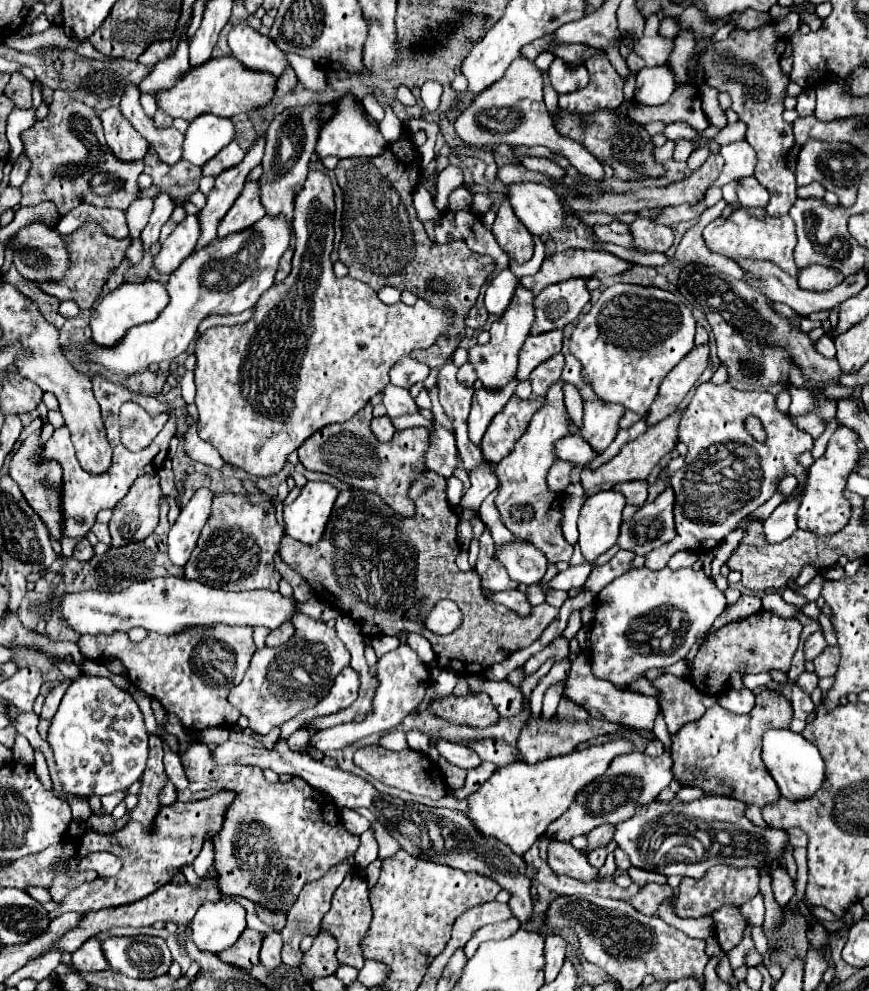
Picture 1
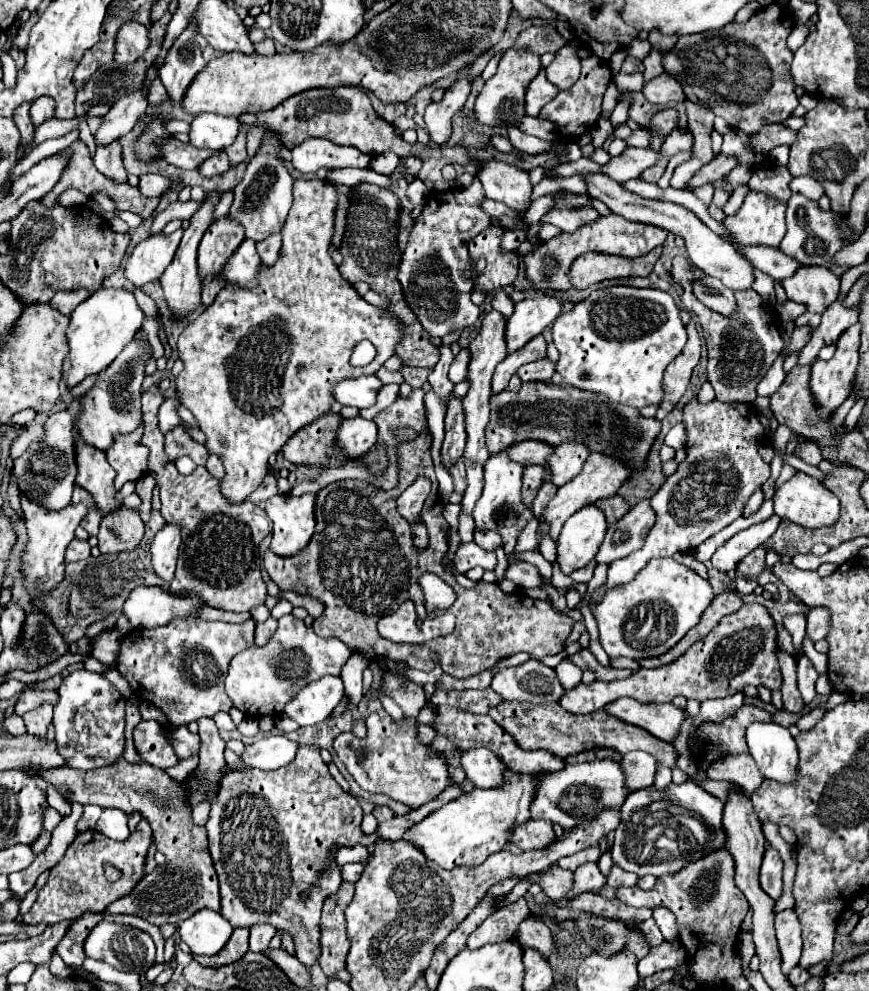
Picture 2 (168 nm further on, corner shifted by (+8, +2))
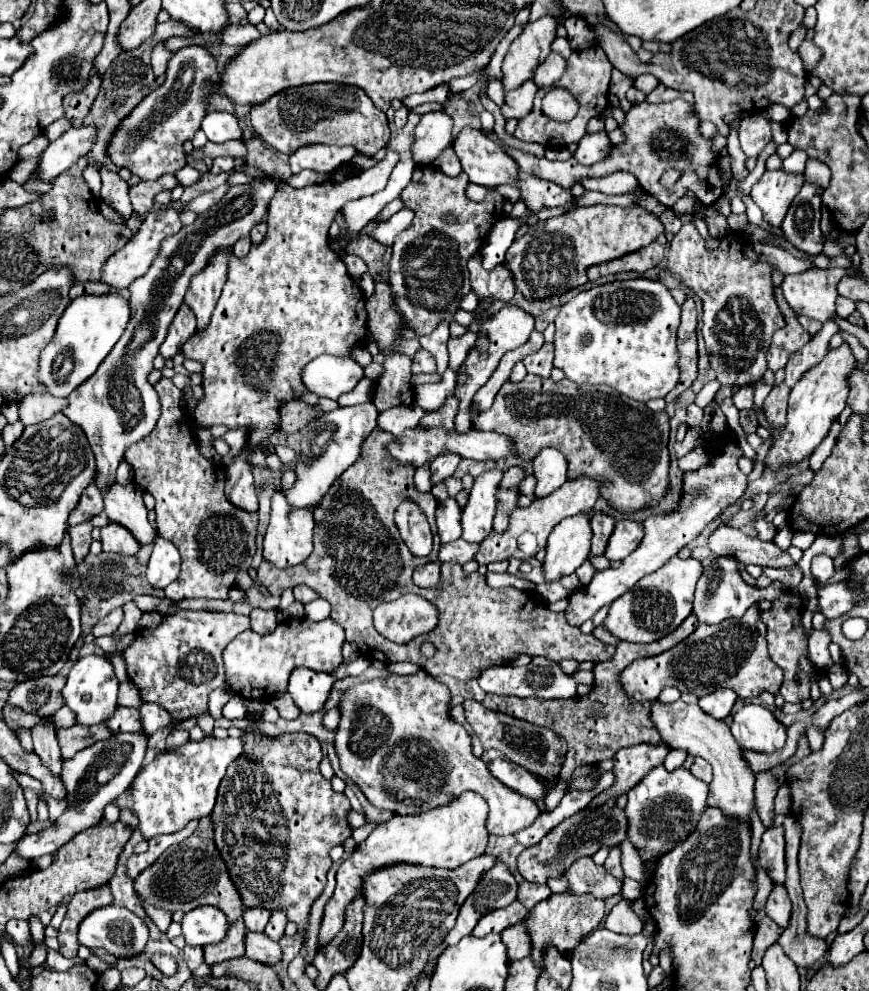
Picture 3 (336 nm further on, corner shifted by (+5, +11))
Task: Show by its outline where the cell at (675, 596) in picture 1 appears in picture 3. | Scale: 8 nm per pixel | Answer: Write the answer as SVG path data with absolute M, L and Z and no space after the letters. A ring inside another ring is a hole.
M672 557L658 571L642 577L636 585L638 589L630 589L622 597L618 597L610 605L610 611L602 627L608 629L620 641L630 641L630 643L652 643L666 637L692 613L694 589L702 573L704 573L704 567L698 559ZM646 587L658 587L658 591L650 591Z

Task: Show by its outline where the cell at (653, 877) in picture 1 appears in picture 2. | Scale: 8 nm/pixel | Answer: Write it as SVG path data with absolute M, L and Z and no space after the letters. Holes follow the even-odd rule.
M613 864L611 872L607 874L607 886L609 888L619 888L619 886L635 886L639 878L635 874L629 874L625 870L621 870L617 864Z

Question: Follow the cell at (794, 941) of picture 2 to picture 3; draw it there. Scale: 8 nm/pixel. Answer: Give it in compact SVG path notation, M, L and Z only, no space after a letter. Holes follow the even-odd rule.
M774 885L774 891L770 893L770 897L766 901L766 913L780 927L788 927L790 925L792 903L790 903L790 897L788 897L788 893L786 893L786 889L782 885Z

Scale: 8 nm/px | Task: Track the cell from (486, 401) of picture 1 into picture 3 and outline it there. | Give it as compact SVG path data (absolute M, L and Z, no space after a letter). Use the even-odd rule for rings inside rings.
M446 451L446 453L438 455L432 461L432 465L430 465L430 469L432 469L432 483L440 483L446 477L450 477L456 471L458 463L460 463L460 455L456 455L452 451Z

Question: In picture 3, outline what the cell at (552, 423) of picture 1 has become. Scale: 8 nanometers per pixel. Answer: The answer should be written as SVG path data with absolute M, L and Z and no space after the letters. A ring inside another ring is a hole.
M490 469L476 479L468 503L462 511L462 539L480 543L492 531L492 521L498 507L496 493L500 489L502 477L502 469Z

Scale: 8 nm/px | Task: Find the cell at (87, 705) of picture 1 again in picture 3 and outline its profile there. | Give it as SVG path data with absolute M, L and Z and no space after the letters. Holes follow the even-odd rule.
M100 655L80 657L68 673L66 685L62 689L62 697L64 697L64 703L70 707L70 711L76 715L78 725L90 727L90 725L106 723L118 707L118 703L116 703L118 679L114 675L112 663L106 657L100 657Z

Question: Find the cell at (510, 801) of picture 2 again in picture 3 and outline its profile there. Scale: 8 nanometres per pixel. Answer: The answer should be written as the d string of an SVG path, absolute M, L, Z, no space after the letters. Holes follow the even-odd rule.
M466 791L448 805L434 807L426 813L416 815L394 815L390 821L380 823L364 843L340 865L336 873L336 891L324 909L324 919L320 927L320 945L326 945L336 931L344 925L344 909L348 901L362 889L362 877L370 871L390 865L390 863L420 863L430 867L456 869L470 859L476 859L486 853L488 845L488 803L482 795Z

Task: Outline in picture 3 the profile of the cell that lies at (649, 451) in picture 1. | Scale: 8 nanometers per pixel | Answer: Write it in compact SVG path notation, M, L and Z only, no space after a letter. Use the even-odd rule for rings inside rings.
M576 477L576 479L568 479L556 493L550 493L546 497L536 499L530 507L522 509L518 507L508 523L506 533L498 535L498 533L490 533L482 543L480 543L480 551L476 553L476 561L480 565L488 565L492 561L502 561L502 559L529 559L535 556L541 549L546 547L548 535L552 531L552 527L562 521L564 517L572 517L584 511L590 511L596 503L596 499L600 497L600 485L596 479L592 477Z

